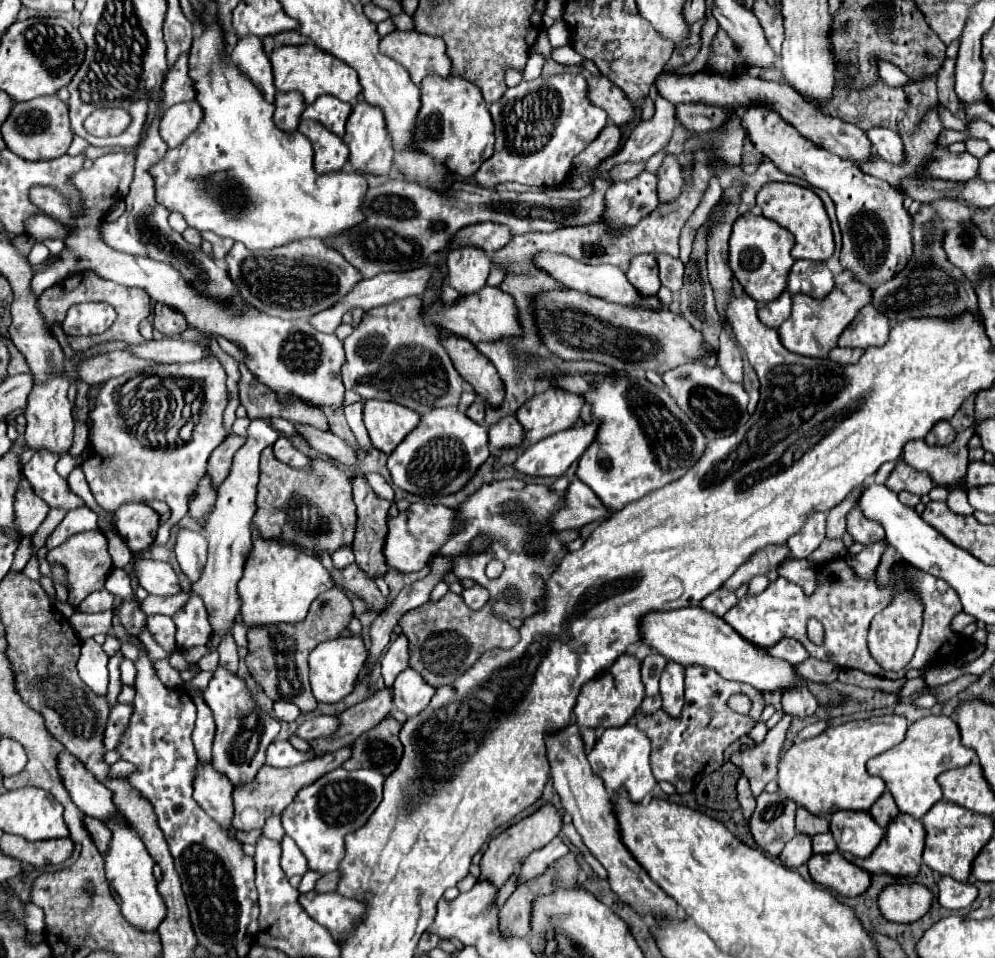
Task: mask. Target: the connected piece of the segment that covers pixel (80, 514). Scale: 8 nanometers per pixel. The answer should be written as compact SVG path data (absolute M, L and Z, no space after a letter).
M80 507L76 511L68 511L66 517L62 519L62 523L50 533L50 537L46 541L46 547L54 549L54 547L58 547L60 543L64 543L68 537L72 537L76 533L96 529L98 527L96 519L98 517L90 509L86 509L86 507Z

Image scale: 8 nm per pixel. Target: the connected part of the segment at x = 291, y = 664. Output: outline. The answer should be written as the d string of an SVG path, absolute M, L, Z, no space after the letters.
M332 587L316 597L308 615L300 623L276 623L268 627L248 629L248 647L254 647L254 679L272 701L290 701L308 713L316 707L316 699L308 683L308 655L310 651L330 639L340 637L354 617L352 603L340 587Z

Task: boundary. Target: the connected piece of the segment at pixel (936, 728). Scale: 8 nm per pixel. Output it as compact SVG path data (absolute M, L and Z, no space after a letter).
M928 715L918 721L914 721L908 727L906 739L888 749L886 753L872 757L868 761L868 773L882 777L886 783L886 789L894 795L896 805L902 813L908 813L916 819L920 819L928 809L942 799L942 787L938 783L938 775L954 769L964 767L970 761L974 761L976 751L968 749L960 741L958 725L948 715Z

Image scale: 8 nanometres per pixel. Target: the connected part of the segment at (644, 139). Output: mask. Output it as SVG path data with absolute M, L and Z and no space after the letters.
M658 97L654 105L656 105L656 115L650 121L640 121L636 125L636 129L630 133L630 139L626 141L624 149L618 155L601 161L598 165L598 173L594 175L593 179L608 172L610 167L614 167L618 163L640 163L640 161L646 163L652 155L656 155L658 151L662 151L668 145L674 125L676 125L676 119L674 119L676 105L668 103L662 97Z

